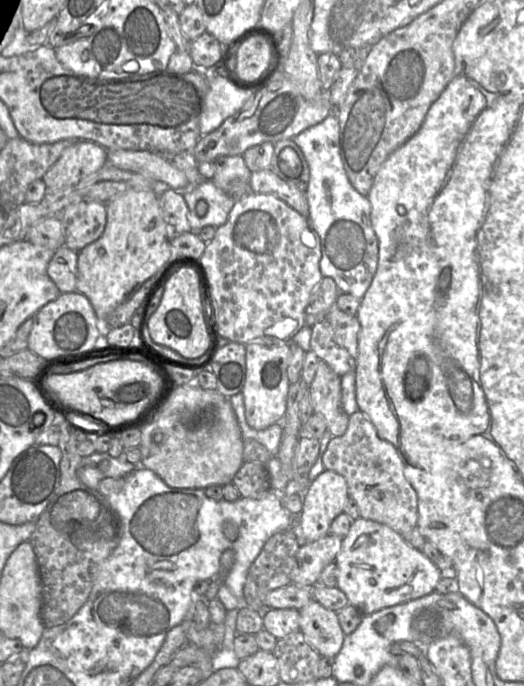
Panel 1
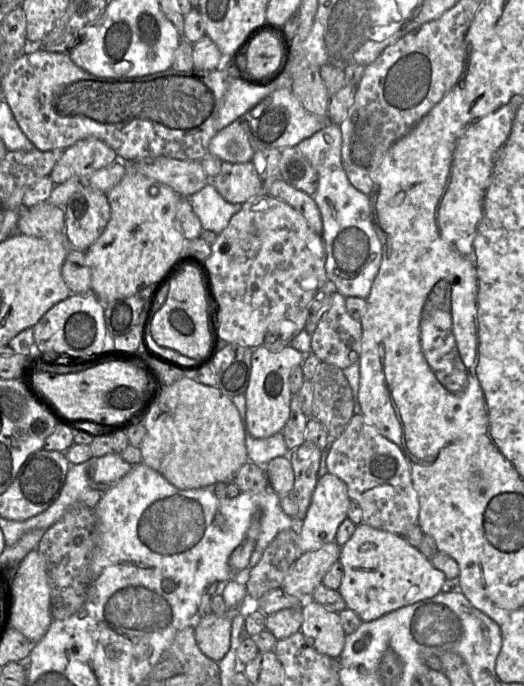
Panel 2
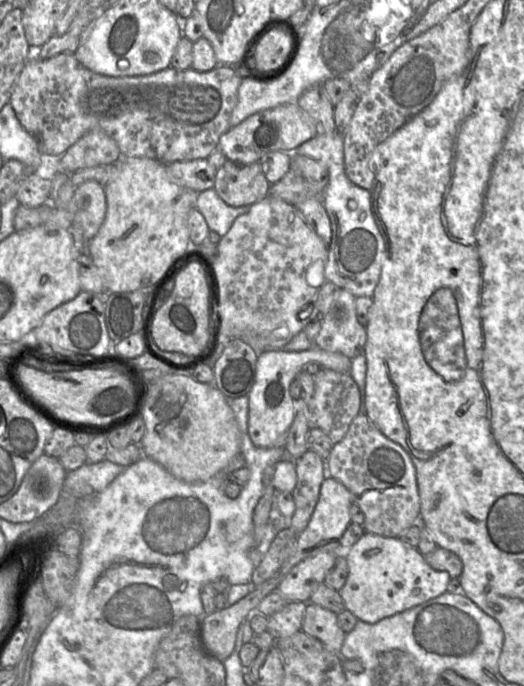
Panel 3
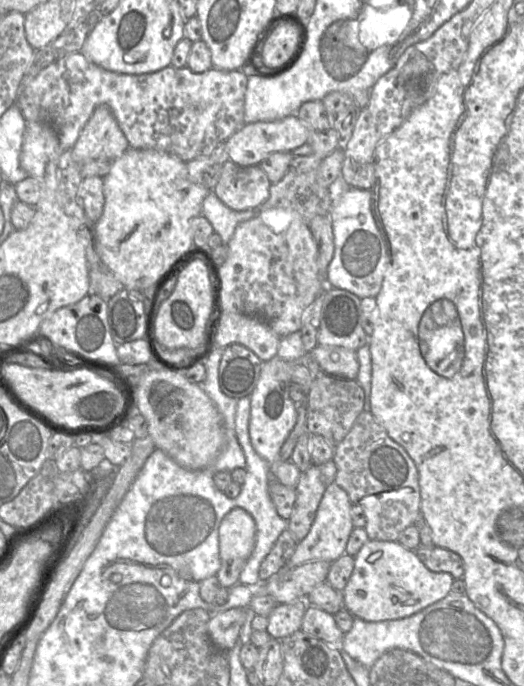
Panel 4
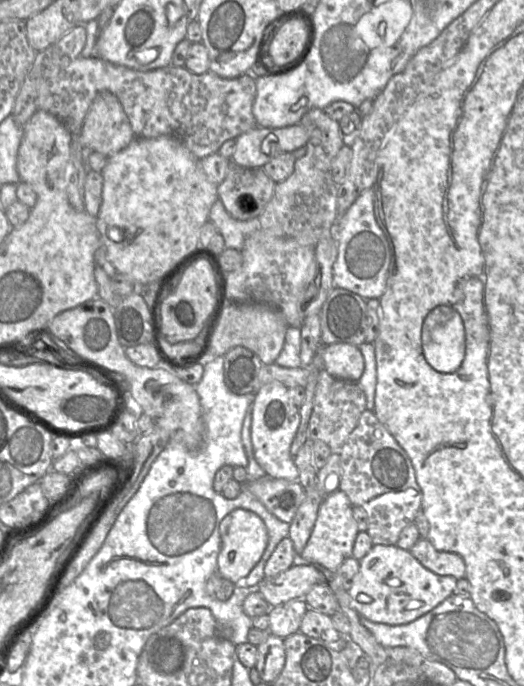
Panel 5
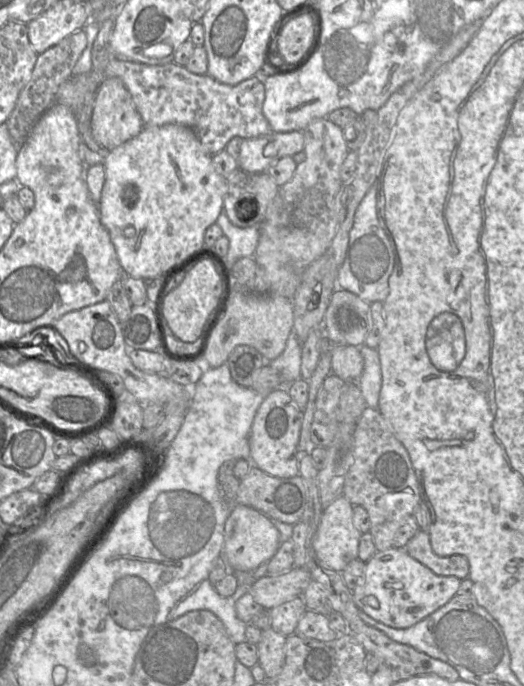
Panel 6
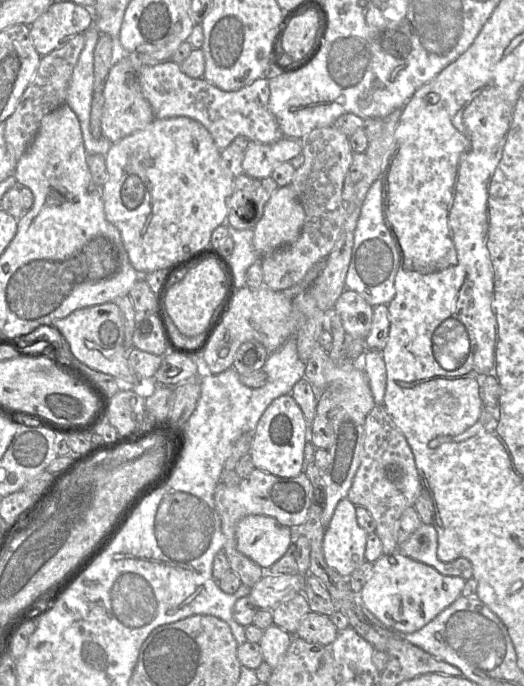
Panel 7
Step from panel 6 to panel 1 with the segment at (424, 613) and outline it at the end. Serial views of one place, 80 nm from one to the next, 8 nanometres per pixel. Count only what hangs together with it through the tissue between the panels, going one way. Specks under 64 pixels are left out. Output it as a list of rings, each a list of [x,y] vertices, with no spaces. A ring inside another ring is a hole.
[[[362,517],[352,521],[348,534],[342,538],[334,563],[338,568],[337,587],[346,595],[349,604],[363,615],[426,596],[435,591],[442,577],[435,563],[421,550],[409,545],[402,535],[384,524]]]

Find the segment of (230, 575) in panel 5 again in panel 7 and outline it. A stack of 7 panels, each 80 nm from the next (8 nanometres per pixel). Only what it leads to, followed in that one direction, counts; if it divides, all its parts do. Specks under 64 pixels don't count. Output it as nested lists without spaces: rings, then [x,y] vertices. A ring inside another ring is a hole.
[[[247,515],[236,525],[237,549],[265,571],[292,543],[292,530],[273,517]]]

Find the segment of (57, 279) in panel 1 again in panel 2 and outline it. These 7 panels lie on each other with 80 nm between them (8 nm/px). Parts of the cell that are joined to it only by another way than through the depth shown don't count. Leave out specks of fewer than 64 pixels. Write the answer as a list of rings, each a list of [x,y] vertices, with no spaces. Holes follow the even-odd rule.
[[[71,248],[63,262],[61,274],[72,294],[92,292],[91,271],[85,251]]]

